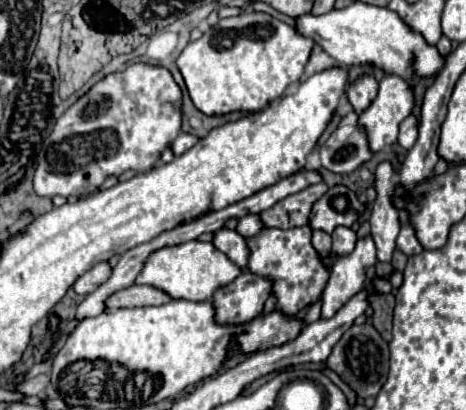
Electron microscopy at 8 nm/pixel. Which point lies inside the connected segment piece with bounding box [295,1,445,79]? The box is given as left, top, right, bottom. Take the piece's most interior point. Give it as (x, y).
(361, 34)

